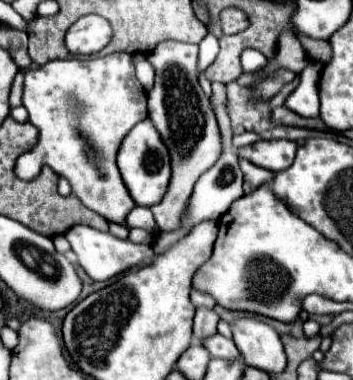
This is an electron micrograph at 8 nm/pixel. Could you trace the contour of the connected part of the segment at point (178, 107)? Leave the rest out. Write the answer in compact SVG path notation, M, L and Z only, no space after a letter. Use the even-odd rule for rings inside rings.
M166 40L158 44L154 52L150 54L150 64L156 70L156 82L154 82L154 88L148 92L148 114L154 126L158 128L158 132L162 134L164 144L170 150L172 170L174 170L166 198L160 204L150 208L158 228L164 232L180 228L180 214L192 194L196 180L220 158L220 152L222 152L222 138L216 124L216 116L212 108L206 106L206 94L202 92L198 80L192 78L192 70L198 68L196 66L198 56L196 54L190 56L190 52L198 52L198 46ZM180 62L194 62L194 64L180 64ZM184 116L192 118L190 120L192 126L184 128L184 122L182 122Z

